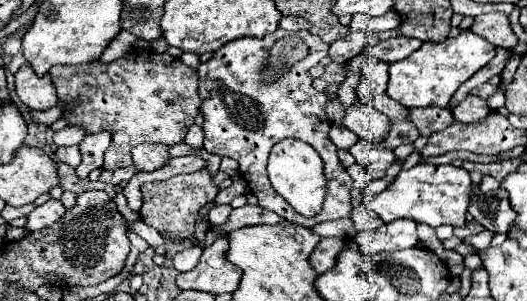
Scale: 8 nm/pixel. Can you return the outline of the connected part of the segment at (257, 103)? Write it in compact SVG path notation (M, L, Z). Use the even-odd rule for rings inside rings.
M276 30L264 38L238 38L236 42L228 42L214 52L214 56L198 66L198 92L202 98L200 112L204 116L204 150L218 154L218 156L228 156L234 158L240 164L240 174L248 182L250 190L256 194L258 204L266 210L276 212L278 216L304 226L304 228L314 228L320 222L326 220L336 220L336 218L348 218L352 210L352 178L348 172L342 168L338 156L336 156L336 146L328 136L330 130L330 120L324 112L324 104L328 96L324 92L318 92L312 88L312 76L310 68L316 66L324 56L328 56L328 44L324 44L320 38L310 34L308 30L298 30L298 32L286 32L286 30ZM296 34L300 36L306 46L310 48L308 58L304 58L296 64L290 66L272 84L266 84L258 78L258 70L262 68L264 58L268 56L268 48L280 38ZM282 138L296 138L308 142L324 160L324 174L328 178L328 186L334 188L336 200L324 200L322 216L318 218L304 218L300 216L280 194L270 184L270 178L266 174L266 164L268 164L268 154L276 142Z

